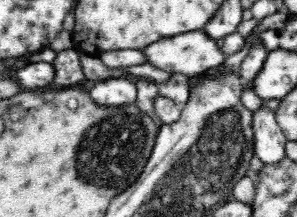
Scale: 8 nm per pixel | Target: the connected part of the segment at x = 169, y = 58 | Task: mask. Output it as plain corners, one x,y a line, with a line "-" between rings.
203,29
183,32
165,39
162,38
149,44
142,51
146,55
146,63
150,63
167,73
185,74
188,78
206,73
210,69
220,68
226,57
220,43
214,38
210,39
210,36
206,35
206,31

